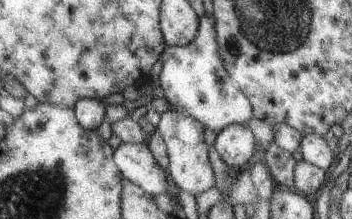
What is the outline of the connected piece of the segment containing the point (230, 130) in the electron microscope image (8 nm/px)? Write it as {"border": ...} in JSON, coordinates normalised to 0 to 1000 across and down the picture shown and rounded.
{"border":[[[648,566],[616,607],[614,689],[648,758],[688,763],[730,689],[722,607],[705,566]]]}

